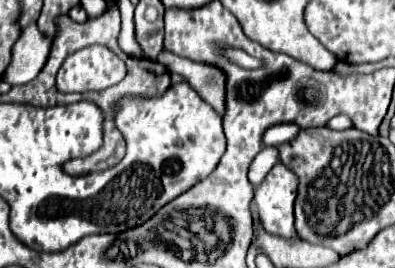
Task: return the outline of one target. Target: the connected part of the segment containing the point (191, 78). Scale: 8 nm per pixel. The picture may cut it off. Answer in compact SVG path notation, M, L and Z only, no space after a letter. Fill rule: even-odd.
M168 50L160 52L158 62L164 64L170 72L180 74L192 86L192 90L196 90L202 96L202 100L208 100L208 104L212 108L216 108L216 112L220 116L224 116L224 82L226 82L226 78L220 76L220 70L216 66L204 64L204 62L194 62L194 60L176 56Z

